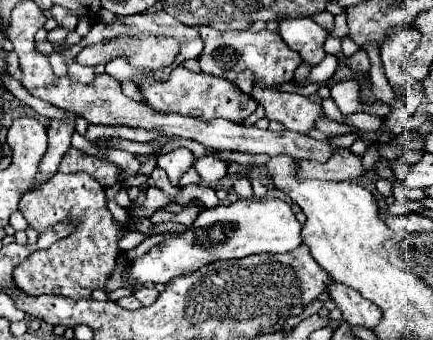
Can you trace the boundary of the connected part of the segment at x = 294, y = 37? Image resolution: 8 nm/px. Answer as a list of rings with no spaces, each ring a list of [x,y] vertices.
[[[310,17],[300,19],[282,19],[280,21],[280,37],[300,53],[302,61],[310,67],[318,65],[324,59],[324,41],[328,37],[328,31],[322,29],[318,23],[314,23]]]

